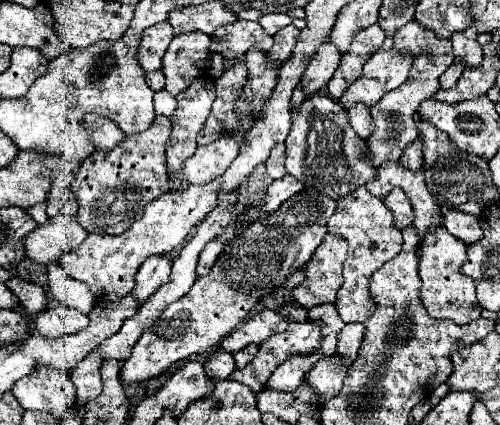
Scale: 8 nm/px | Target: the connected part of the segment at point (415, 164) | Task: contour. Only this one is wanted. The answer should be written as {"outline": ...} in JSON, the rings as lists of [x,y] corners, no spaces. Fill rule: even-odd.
{"outline":[[[421,136],[415,140],[415,142],[411,142],[407,148],[405,148],[405,152],[403,152],[403,156],[399,158],[399,164],[401,166],[405,166],[405,168],[409,168],[409,170],[413,170],[413,172],[421,172],[425,166],[423,166],[423,148],[421,148]]]}

